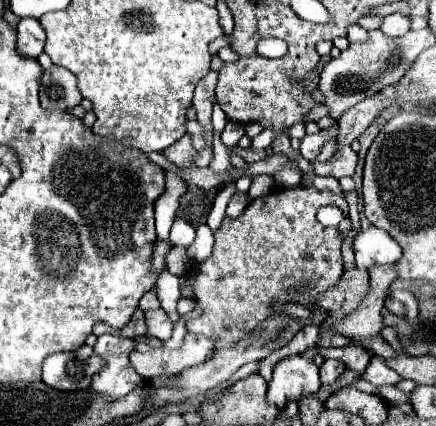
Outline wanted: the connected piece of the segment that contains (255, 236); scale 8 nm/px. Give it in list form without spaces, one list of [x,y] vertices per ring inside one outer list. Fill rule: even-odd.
[[[282,188],[248,204],[246,210],[236,220],[224,218],[220,230],[214,234],[216,242],[212,256],[202,264],[192,266],[190,274],[196,278],[194,282],[196,302],[204,308],[204,312],[198,318],[188,320],[186,328],[190,332],[206,334],[208,338],[212,338],[216,348],[224,348],[238,342],[238,338],[248,334],[252,326],[258,326],[264,318],[268,318],[272,314],[270,306],[276,302],[298,302],[304,306],[312,306],[316,294],[334,286],[344,272],[340,244],[342,236],[348,230],[350,218],[346,196],[342,192],[316,190],[316,188]],[[322,206],[338,206],[344,214],[344,220],[332,228],[322,226],[316,220],[316,212]]]

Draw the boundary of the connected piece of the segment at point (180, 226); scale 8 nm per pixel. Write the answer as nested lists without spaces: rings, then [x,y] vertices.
[[[180,218],[174,220],[172,230],[170,230],[170,240],[174,246],[188,248],[194,242],[194,236],[196,236],[196,230],[192,224],[188,224],[186,220],[180,220]]]

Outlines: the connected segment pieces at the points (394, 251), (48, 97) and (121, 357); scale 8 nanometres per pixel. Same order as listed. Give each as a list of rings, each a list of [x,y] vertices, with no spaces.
[[[370,226],[354,238],[354,254],[356,264],[368,270],[378,264],[396,264],[402,256],[402,248],[392,236],[388,236],[388,232]]]
[[[60,66],[44,70],[40,78],[40,104],[44,108],[68,110],[82,102],[82,94],[76,86],[76,76]]]
[[[104,334],[98,338],[94,350],[106,360],[106,368],[92,378],[90,390],[102,396],[106,402],[114,402],[144,384],[128,360],[128,354],[134,350],[134,340]]]

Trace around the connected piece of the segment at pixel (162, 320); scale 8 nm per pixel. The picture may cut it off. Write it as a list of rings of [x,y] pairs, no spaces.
[[[162,308],[146,312],[146,326],[148,326],[148,334],[156,336],[162,342],[172,336],[172,320]]]

